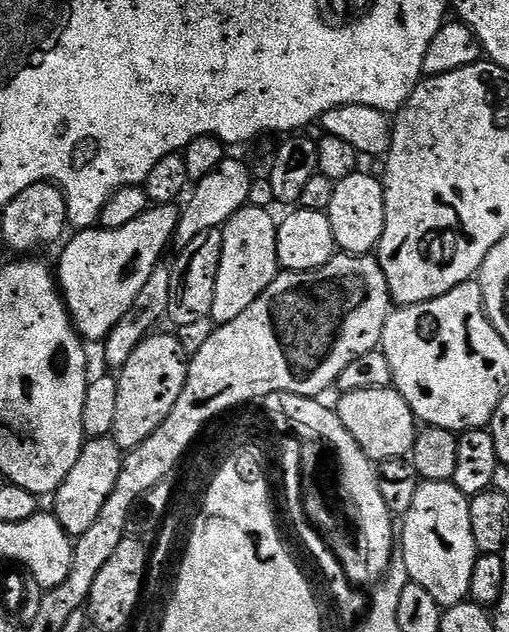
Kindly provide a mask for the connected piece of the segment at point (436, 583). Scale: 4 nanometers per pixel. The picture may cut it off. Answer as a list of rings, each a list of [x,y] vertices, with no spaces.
[[[452,482],[419,483],[416,498],[400,524],[400,558],[411,581],[424,586],[442,609],[451,608],[469,597],[472,566],[479,555],[476,538],[472,538],[470,497]]]

